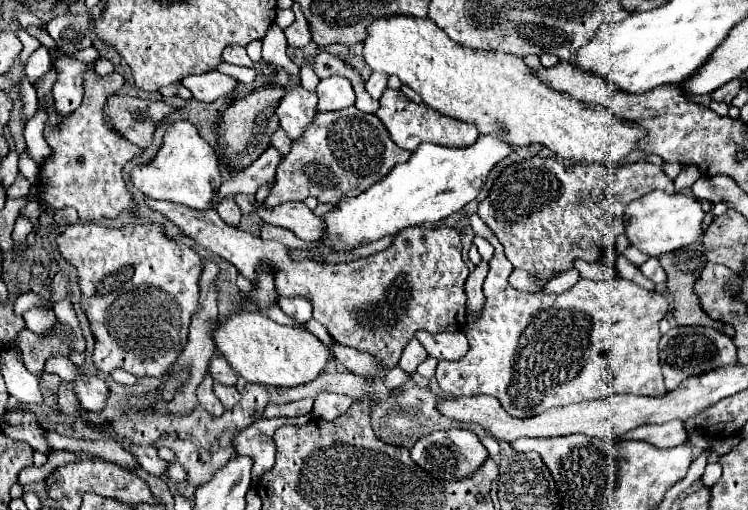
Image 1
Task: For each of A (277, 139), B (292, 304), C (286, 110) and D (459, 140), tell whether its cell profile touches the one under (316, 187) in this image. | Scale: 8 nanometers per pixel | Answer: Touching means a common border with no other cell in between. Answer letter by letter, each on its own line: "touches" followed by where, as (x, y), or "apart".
A: touches (288, 152)
B: apart
C: touches (305, 130)
D: touches (389, 134)

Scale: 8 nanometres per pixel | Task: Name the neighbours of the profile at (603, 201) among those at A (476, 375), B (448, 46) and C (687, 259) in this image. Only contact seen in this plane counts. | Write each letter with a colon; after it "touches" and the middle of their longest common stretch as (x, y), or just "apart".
A: touches (496, 237)
B: touches (600, 164)
C: apart

